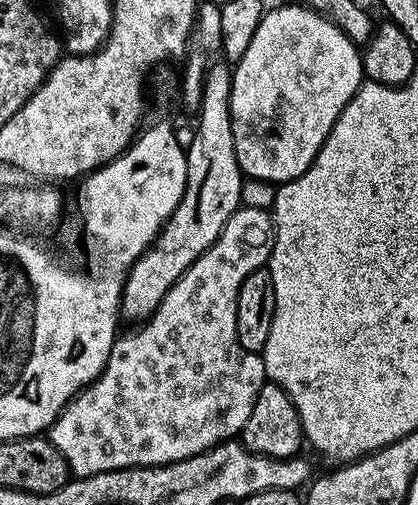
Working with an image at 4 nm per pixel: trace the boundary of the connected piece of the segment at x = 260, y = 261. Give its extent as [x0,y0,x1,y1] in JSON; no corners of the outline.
[49,207,275,477]

